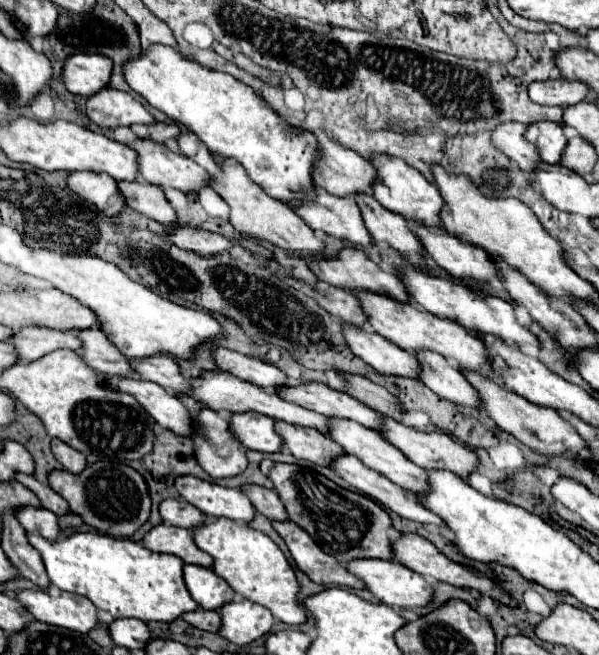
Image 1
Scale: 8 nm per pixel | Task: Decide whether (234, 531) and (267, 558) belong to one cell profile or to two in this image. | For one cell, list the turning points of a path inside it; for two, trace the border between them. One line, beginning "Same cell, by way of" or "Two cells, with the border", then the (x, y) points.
Same cell, by way of (253, 546)

